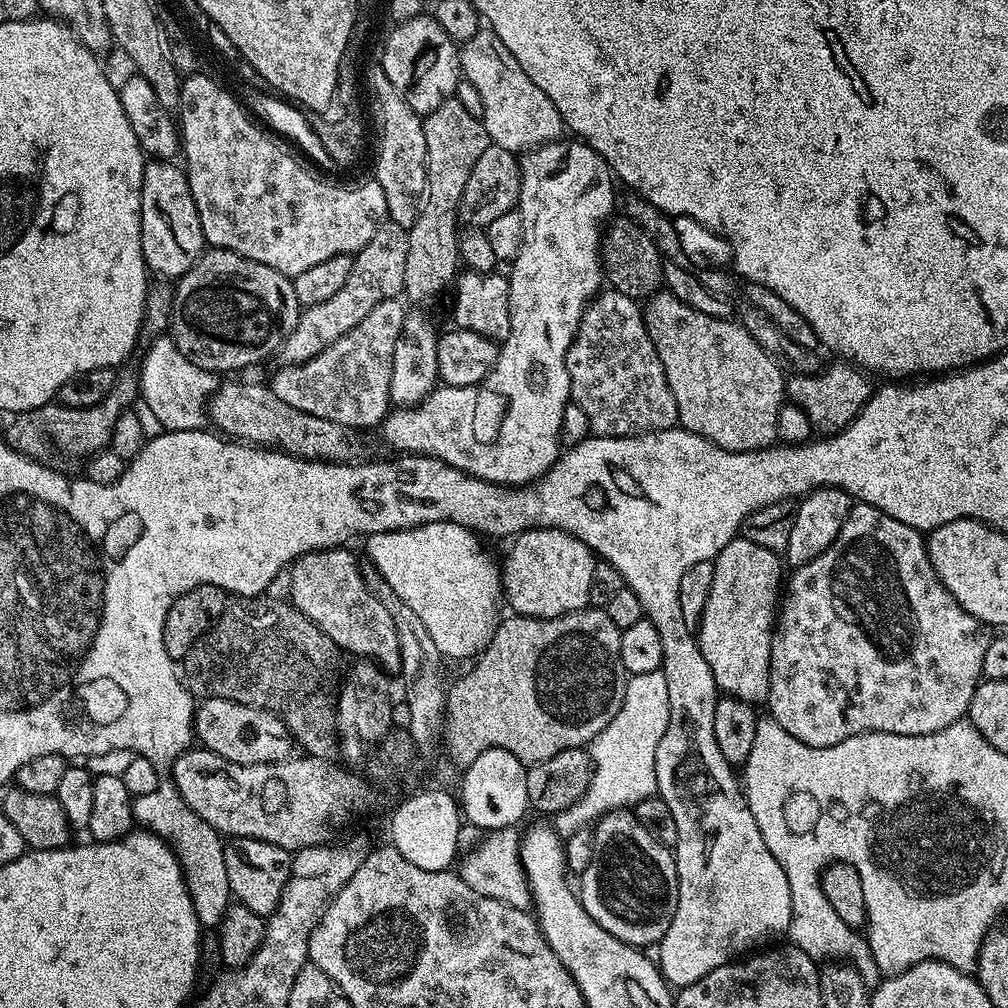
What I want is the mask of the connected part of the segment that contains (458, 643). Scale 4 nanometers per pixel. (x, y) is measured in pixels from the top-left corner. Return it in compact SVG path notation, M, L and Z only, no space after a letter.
M443 520L442 522L430 522L423 524L417 528L407 528L406 530L394 530L393 532L379 532L373 536L367 537L368 556L372 559L371 567L380 573L385 582L390 586L390 590L394 590L394 594L398 594L398 598L402 598L402 602L406 602L406 606L414 609L414 614L418 614L418 619L426 625L426 630L430 633L430 638L434 641L434 646L438 646L440 655L452 660L468 660L479 657L480 653L488 647L490 641L494 638L494 630L496 625L502 619L502 611L500 612L500 604L502 608L502 572L490 557L484 553L484 548L479 544L477 533L471 532L468 528L464 528L461 524L456 524L453 520Z

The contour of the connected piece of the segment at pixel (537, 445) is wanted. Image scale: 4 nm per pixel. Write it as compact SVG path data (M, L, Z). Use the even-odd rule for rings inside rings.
M564 139L529 148L519 157L522 246L510 262L512 272L507 273L510 334L499 345L500 353L490 374L474 386L437 386L420 403L389 411L378 432L384 435L393 453L434 456L486 482L505 486L535 484L559 458L562 410L566 410L572 399L566 354L574 342L584 309L602 288L602 229L613 215L612 203L616 200L608 163L583 140Z

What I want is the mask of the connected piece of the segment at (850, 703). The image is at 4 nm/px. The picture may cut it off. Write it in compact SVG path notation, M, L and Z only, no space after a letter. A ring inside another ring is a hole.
M853 503L850 514L842 530L838 530L838 538L834 538L832 545L821 556L806 562L791 574L793 576L789 580L787 577L774 625L770 690L766 701L766 708L772 711L769 712L771 719L776 720L782 730L794 734L794 738L810 746L825 748L863 732L885 732L903 736L934 734L967 717L970 698L974 698L974 690L982 683L982 657L986 654L990 636L989 633L984 633L987 632L985 625L966 610L962 610L950 590L942 586L928 557L925 537L917 528L906 526L906 522L898 522L898 518L890 518L890 514L869 504Z

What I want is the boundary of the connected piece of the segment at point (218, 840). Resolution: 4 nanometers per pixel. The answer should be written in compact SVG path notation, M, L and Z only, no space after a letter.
M171 782L160 784L141 796L139 793L132 801L132 818L141 829L159 836L178 858L188 887L188 897L194 902L194 914L198 914L200 925L205 929L219 929L234 900L230 878L226 878L226 844L220 833L202 822L202 818L186 806L182 794L178 794L176 785Z

